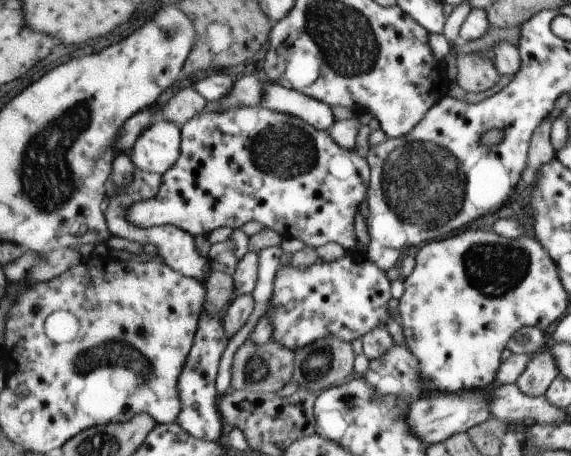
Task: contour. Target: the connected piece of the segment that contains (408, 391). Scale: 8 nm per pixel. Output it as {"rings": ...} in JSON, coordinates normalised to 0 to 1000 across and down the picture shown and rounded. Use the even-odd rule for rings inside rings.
{"rings":[[[692,750],[673,776],[644,789],[634,827],[651,846],[660,868],[701,871],[713,886],[737,871],[769,864],[767,857],[739,860],[732,842],[730,789],[725,789],[711,761]]]}

